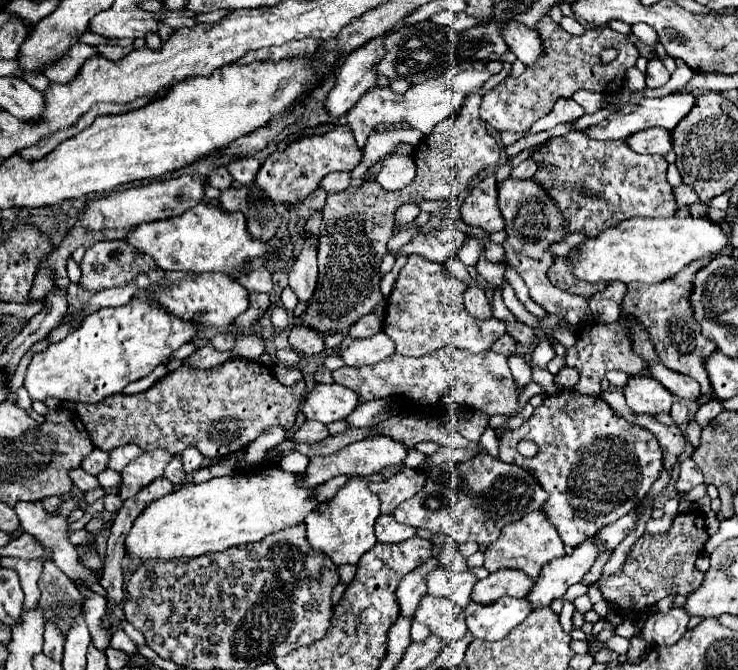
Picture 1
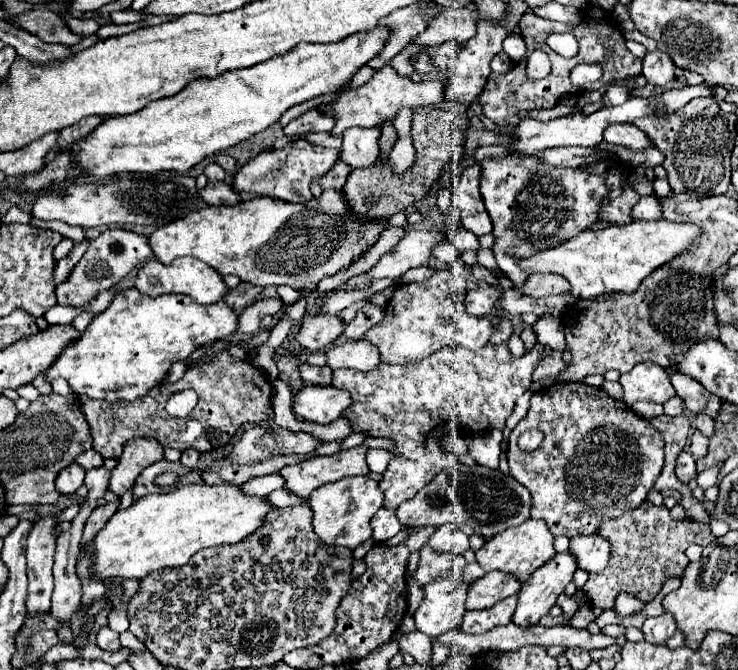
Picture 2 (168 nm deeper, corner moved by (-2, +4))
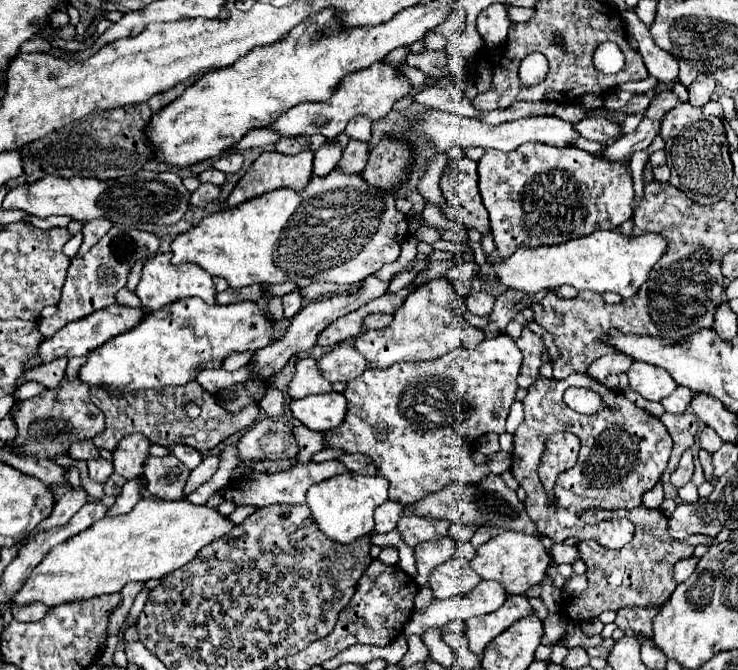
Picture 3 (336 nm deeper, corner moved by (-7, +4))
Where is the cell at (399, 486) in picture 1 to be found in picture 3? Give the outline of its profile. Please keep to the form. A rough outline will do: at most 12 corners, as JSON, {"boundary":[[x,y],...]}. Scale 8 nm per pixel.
{"boundary":[[508,334],[368,368],[326,448],[368,454],[390,500],[480,482],[504,432]]}

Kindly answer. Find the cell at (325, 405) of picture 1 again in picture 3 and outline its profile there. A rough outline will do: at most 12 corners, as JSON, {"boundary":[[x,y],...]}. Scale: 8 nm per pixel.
{"boundary":[[338,392],[292,400],[292,416],[312,430],[342,424],[348,400]]}

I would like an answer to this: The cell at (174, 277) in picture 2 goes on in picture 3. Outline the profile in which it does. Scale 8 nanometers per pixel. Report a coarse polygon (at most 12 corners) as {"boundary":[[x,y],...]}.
{"boundary":[[144,262],[136,296],[162,308],[186,296],[214,304],[216,286],[198,264]]}

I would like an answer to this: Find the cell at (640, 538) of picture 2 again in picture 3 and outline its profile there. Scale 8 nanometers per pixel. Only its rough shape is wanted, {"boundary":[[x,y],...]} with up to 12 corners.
{"boundary":[[662,510],[620,512],[620,550],[582,540],[588,588],[566,604],[584,622],[604,610],[662,606],[672,566],[710,536],[676,540]]}

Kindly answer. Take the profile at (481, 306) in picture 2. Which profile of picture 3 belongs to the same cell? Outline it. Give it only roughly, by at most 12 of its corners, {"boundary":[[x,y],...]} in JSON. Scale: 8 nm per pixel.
{"boundary":[[484,290],[472,292],[466,308],[476,316],[488,316],[496,296]]}

